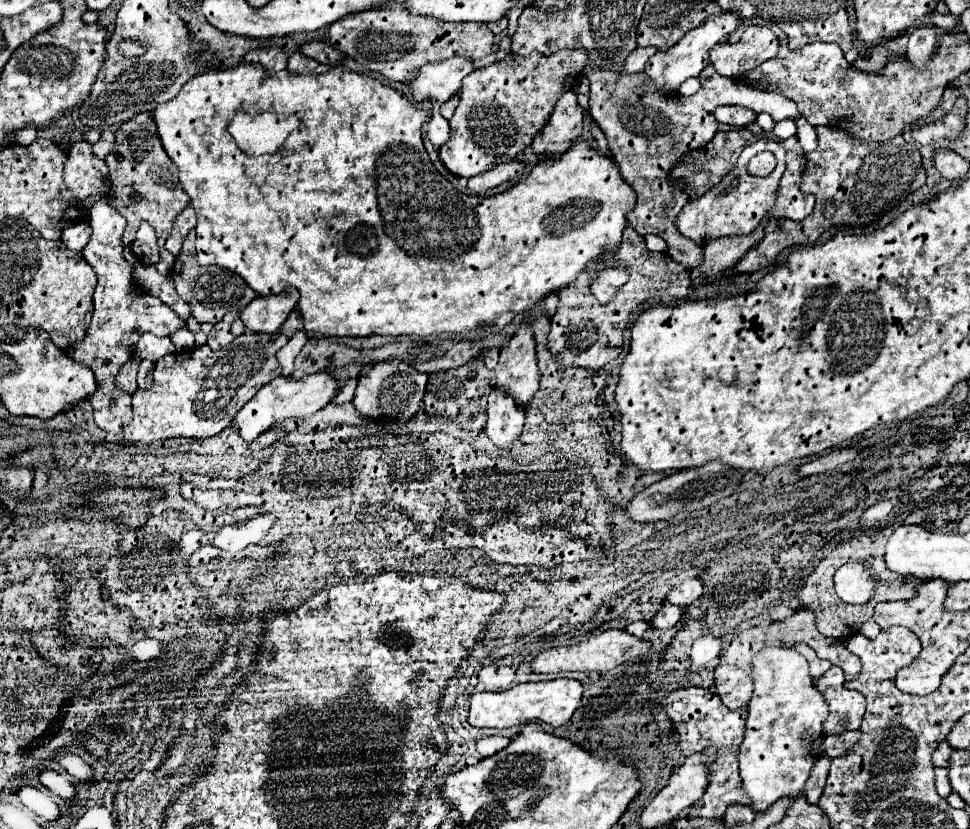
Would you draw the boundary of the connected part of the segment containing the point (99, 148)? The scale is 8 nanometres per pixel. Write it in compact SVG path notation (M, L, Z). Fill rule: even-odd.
M110 130L102 132L102 138L94 144L94 154L98 154L98 158L106 158L110 154L114 146L114 134Z

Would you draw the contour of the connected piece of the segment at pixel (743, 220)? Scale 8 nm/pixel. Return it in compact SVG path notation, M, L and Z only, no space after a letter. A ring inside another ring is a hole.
M760 138L758 142L746 146L736 162L736 166L732 168L732 172L728 172L718 186L710 188L706 194L702 194L700 198L694 198L694 200L688 200L682 208L682 212L678 214L678 220L676 220L676 228L678 232L684 236L684 238L690 238L694 242L706 242L706 240L712 240L712 238L722 238L722 236L746 236L750 232L754 232L758 228L758 224L762 222L762 218L770 212L770 208L774 206L776 202L776 188L778 188L778 180L784 172L784 156L786 156L786 150L782 148L782 144L774 142L774 140L768 140L768 138ZM762 150L770 150L774 152L776 156L776 168L770 176L766 178L756 178L748 172L748 162L752 156L756 156L758 152ZM738 176L740 178L740 186L736 190L732 190L730 194L722 194L722 190L726 188L726 182L730 178Z

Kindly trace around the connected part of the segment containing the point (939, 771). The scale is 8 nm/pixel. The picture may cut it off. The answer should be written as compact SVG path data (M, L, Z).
M934 768L934 774L936 774L936 792L946 798L952 788L950 788L950 782L948 782L948 770L946 768Z

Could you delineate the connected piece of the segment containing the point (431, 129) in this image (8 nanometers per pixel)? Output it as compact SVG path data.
M438 104L432 106L432 118L430 118L430 122L428 122L428 132L426 132L426 136L428 136L428 140L434 144L436 150L440 150L440 146L442 146L444 142L448 142L448 138L450 138L450 124L448 124L448 120L440 114L440 106L438 106Z

